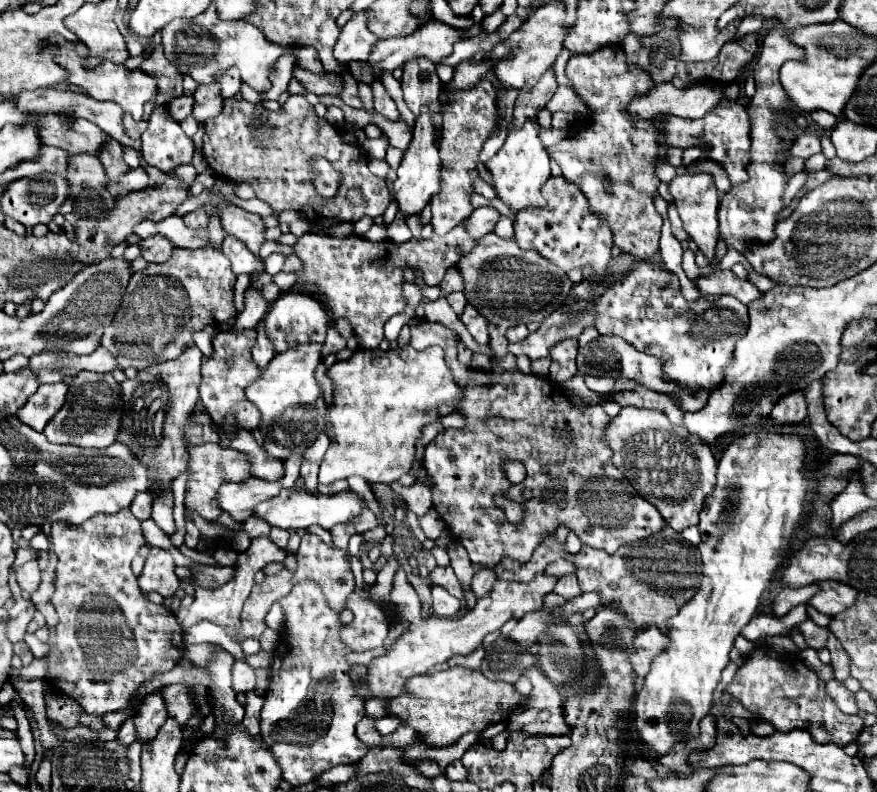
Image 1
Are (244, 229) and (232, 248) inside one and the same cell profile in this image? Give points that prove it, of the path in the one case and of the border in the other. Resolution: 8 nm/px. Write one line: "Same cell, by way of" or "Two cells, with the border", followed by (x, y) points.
Two cells, with the border (228, 235), (233, 235), (241, 240), (260, 259)

